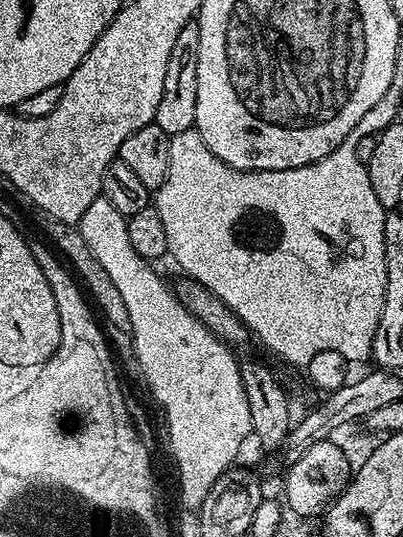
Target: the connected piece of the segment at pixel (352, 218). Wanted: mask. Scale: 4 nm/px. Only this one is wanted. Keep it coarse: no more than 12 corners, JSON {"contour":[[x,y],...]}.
{"contour":[[169,137],[184,275],[289,364],[369,360],[387,209],[355,150]]}

